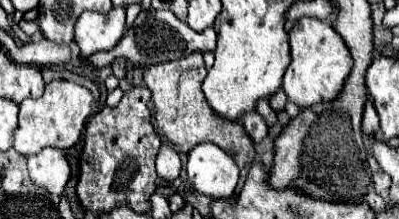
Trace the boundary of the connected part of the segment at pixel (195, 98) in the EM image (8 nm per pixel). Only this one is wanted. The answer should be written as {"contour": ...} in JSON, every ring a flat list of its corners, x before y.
{"contour":[[193,52,181,60,147,68,143,80,145,80,145,86,151,90,151,102,155,110,155,116,153,116,155,130,157,134,163,136,163,144,173,146,177,152,189,152,197,144,213,142,221,150,231,154,237,166,243,168,253,162,253,156,255,156,253,142,247,138,241,122,225,122,225,118,217,118,217,114,211,112,211,106,205,102,205,96,201,90,205,74,207,70,205,70,201,52]]}

